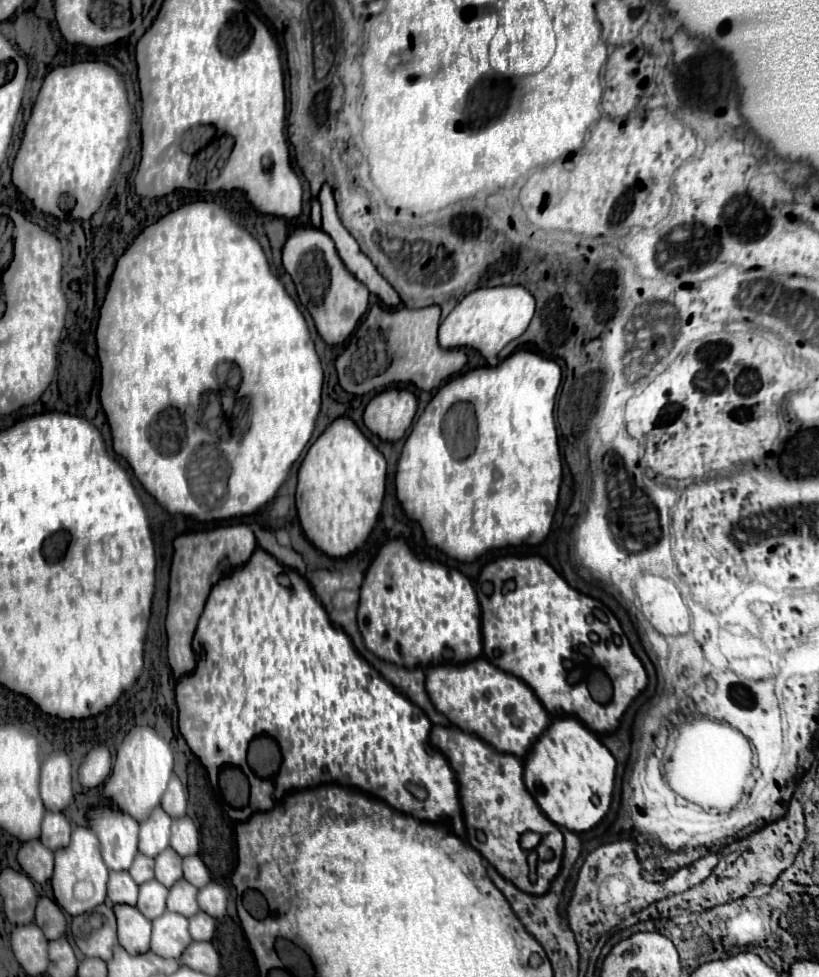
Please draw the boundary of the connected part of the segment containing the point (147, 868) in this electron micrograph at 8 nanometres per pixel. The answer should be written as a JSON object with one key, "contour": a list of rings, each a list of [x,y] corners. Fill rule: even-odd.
{"contour":[[[138,853],[136,855],[136,859],[134,859],[132,867],[128,869],[128,873],[132,875],[132,879],[136,879],[138,885],[140,883],[146,883],[148,879],[154,879],[154,875],[152,875],[152,863],[154,863],[152,857],[148,857],[144,853]]]}

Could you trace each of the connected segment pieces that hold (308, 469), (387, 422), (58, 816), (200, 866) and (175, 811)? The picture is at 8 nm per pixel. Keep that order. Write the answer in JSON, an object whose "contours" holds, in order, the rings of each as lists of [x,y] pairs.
{"contours":[[[[348,417],[334,419],[310,445],[298,469],[296,507],[306,537],[330,557],[356,551],[376,525],[386,481],[386,459]]],[[[386,389],[364,409],[366,427],[384,441],[398,441],[412,425],[416,415],[416,397],[408,389]]],[[[46,811],[44,821],[42,821],[42,835],[40,841],[50,847],[52,851],[56,851],[58,847],[66,847],[70,843],[70,823],[64,817],[64,813],[54,813],[54,811]]],[[[190,855],[190,857],[184,857],[184,879],[188,879],[194,887],[204,887],[204,883],[210,881],[210,875],[208,875],[208,869],[206,865],[202,863],[202,859],[198,855]]],[[[172,775],[164,795],[162,795],[162,807],[168,811],[170,817],[180,817],[186,813],[186,789],[180,783],[178,775]]]]}

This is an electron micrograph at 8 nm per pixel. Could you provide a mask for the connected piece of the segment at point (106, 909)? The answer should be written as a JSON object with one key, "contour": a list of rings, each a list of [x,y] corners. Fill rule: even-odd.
{"contour":[[[102,903],[94,911],[72,919],[72,937],[78,949],[86,957],[100,957],[104,961],[112,959],[112,947],[116,945],[116,919],[112,907]]]}

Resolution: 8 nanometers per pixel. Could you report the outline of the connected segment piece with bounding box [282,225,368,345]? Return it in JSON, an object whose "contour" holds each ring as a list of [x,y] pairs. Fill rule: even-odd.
{"contour":[[[312,225],[296,227],[284,243],[282,263],[292,281],[296,283],[300,303],[312,315],[320,337],[328,345],[344,341],[368,309],[368,289],[344,267],[330,235]]]}

